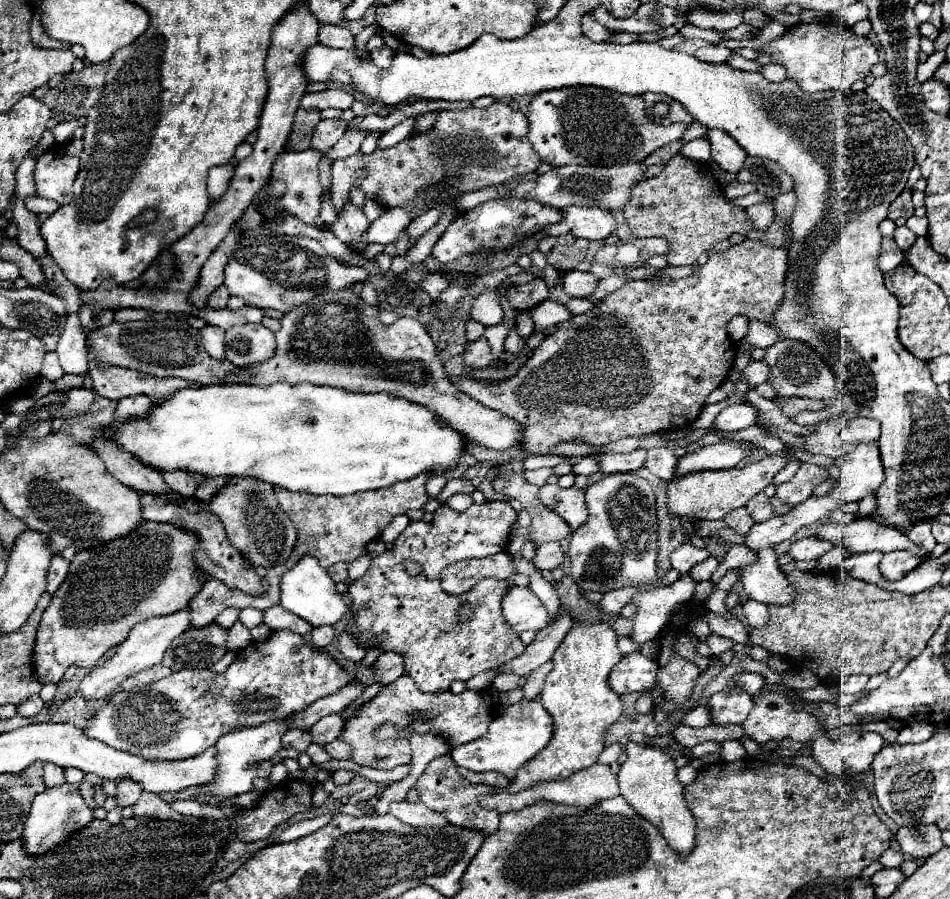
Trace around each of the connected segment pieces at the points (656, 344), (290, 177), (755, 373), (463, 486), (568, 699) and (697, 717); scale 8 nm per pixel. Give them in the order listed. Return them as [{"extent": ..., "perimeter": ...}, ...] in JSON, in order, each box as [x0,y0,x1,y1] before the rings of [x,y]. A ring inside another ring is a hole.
[{"extent":[454,239,788,455],"perimeter":[[[760,239],[754,241],[744,241],[740,245],[732,245],[730,249],[722,251],[722,253],[714,253],[710,255],[710,259],[698,267],[690,277],[678,279],[678,281],[630,281],[624,287],[620,287],[618,291],[614,291],[612,295],[608,295],[604,301],[596,303],[596,307],[584,315],[576,315],[574,319],[562,323],[558,327],[558,331],[550,337],[546,337],[532,353],[532,357],[528,359],[528,363],[508,381],[502,383],[484,383],[484,381],[476,381],[476,379],[456,379],[454,385],[464,391],[466,395],[470,395],[472,399],[480,401],[482,405],[500,411],[502,415],[514,419],[522,429],[522,447],[532,453],[532,455],[548,455],[552,451],[554,445],[558,443],[568,443],[568,441],[576,441],[576,443],[586,443],[586,445],[606,445],[612,441],[618,441],[622,437],[628,435],[650,435],[650,433],[664,433],[670,429],[682,429],[688,423],[692,423],[704,403],[706,397],[718,389],[726,379],[728,379],[728,371],[732,371],[732,363],[734,363],[734,347],[732,341],[728,337],[726,325],[732,317],[736,315],[744,315],[746,319],[758,319],[762,323],[772,323],[774,321],[774,313],[778,311],[778,305],[784,297],[784,279],[786,279],[786,269],[788,269],[788,251],[786,249],[776,249],[776,247],[768,247],[764,245]]]},{"extent":[254,149,322,225],"perimeter":[[[306,149],[306,151],[286,151],[280,153],[278,159],[274,161],[272,167],[272,179],[282,179],[286,183],[286,193],[280,199],[266,197],[266,187],[254,197],[254,203],[260,203],[260,211],[264,211],[264,219],[280,219],[280,211],[288,211],[296,215],[300,221],[314,225],[318,213],[320,213],[320,197],[322,197],[322,187],[320,187],[320,177],[318,177],[318,163],[322,159],[322,153],[316,149]]]},{"extent":[730,359,770,387],"perimeter":[[[750,359],[748,367],[744,369],[744,373],[738,373],[738,371],[732,371],[730,373],[730,381],[736,383],[738,379],[746,379],[752,387],[756,387],[760,383],[766,383],[768,381],[768,375],[770,375],[770,367],[764,363],[764,359],[760,359],[760,361]]]},{"extent":[438,479,474,501],"perimeter":[[[450,479],[446,483],[446,487],[442,489],[442,493],[438,495],[438,499],[440,501],[448,501],[456,493],[472,493],[472,491],[474,491],[474,487],[472,487],[470,481],[466,481],[466,479]]]},{"extent":[506,621,622,793],"perimeter":[[[602,621],[592,625],[574,623],[574,627],[568,631],[552,657],[554,669],[546,677],[544,689],[540,693],[540,703],[552,715],[554,735],[534,759],[518,769],[516,777],[506,787],[508,793],[524,791],[530,785],[542,781],[562,781],[598,761],[598,755],[606,747],[606,731],[622,715],[622,701],[608,685],[608,675],[622,657],[616,643],[616,633],[610,629],[608,623]]]},{"extent":[684,705,712,727],"perimeter":[[[698,705],[696,709],[692,709],[690,713],[684,715],[684,725],[692,725],[692,727],[712,725],[712,715],[708,715],[708,713],[710,713],[708,705]]]}]

